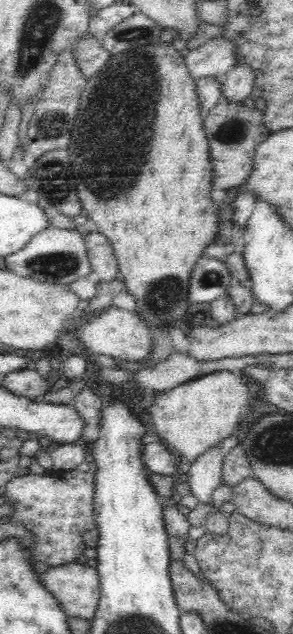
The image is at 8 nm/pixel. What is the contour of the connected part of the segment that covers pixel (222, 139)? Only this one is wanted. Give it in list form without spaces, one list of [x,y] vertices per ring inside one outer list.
[[[220,97],[217,103],[203,117],[203,129],[208,141],[209,156],[212,160],[212,186],[214,189],[228,190],[230,186],[244,184],[252,172],[251,156],[254,147],[271,132],[262,124],[262,109],[242,107],[241,103],[228,102]]]

